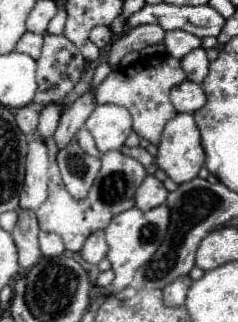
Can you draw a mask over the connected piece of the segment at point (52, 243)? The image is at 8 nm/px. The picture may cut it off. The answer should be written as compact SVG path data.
M41 231L39 233L39 247L41 247L41 253L45 257L57 257L57 255L63 255L65 253L63 239L59 235L47 233L47 231Z

